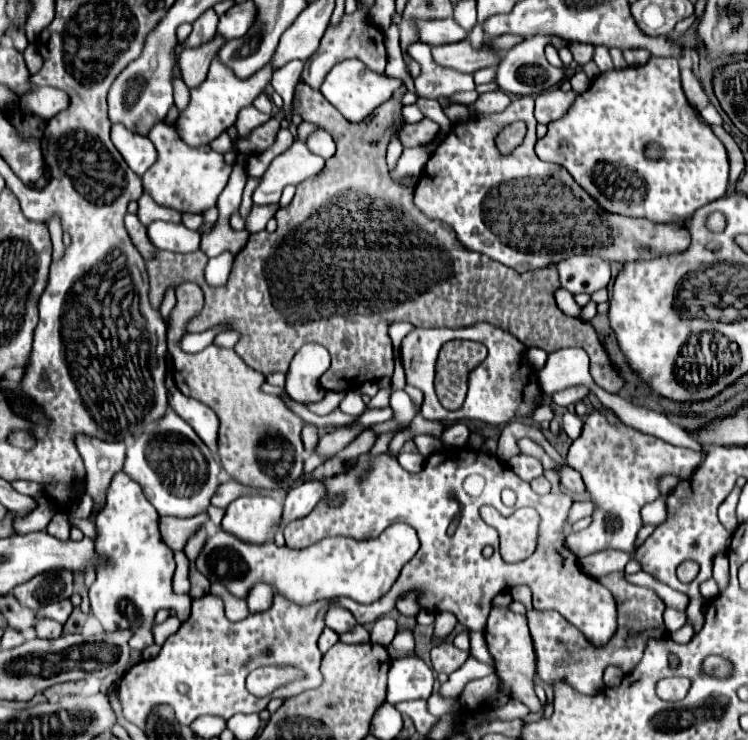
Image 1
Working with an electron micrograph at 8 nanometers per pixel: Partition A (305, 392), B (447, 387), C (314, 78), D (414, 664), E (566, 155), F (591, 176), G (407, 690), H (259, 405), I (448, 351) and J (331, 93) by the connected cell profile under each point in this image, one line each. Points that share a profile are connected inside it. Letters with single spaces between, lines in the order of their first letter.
A
B I
C
D G
E F
H
J

